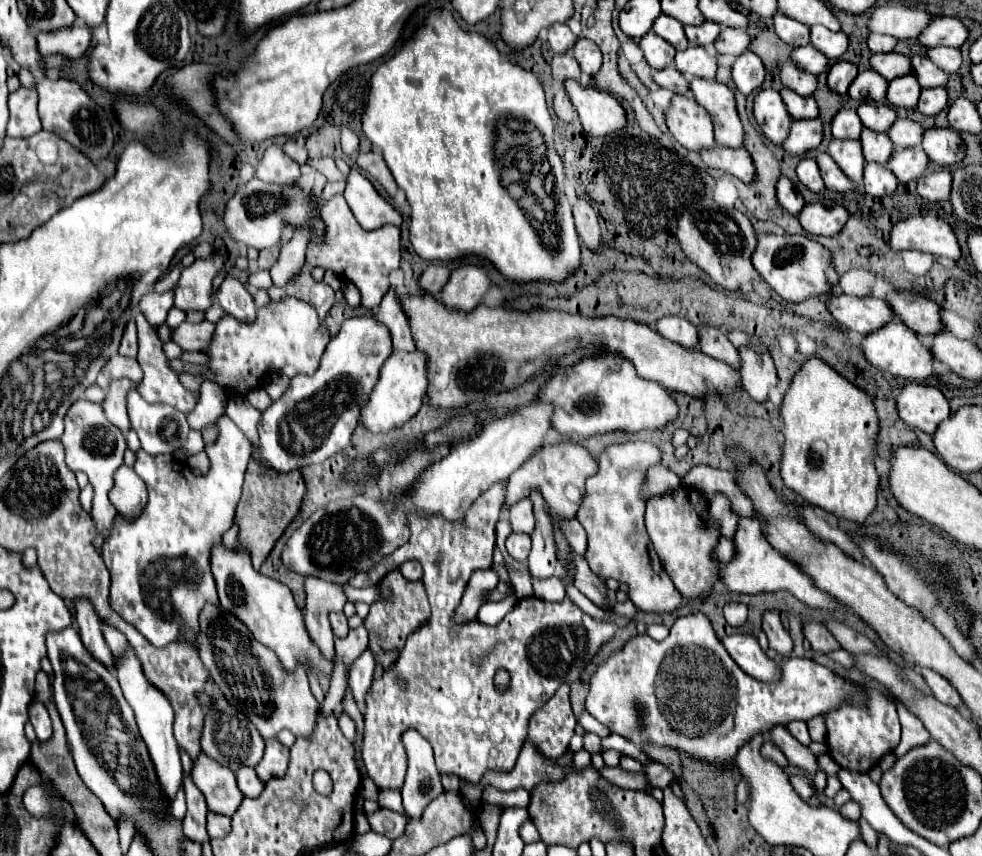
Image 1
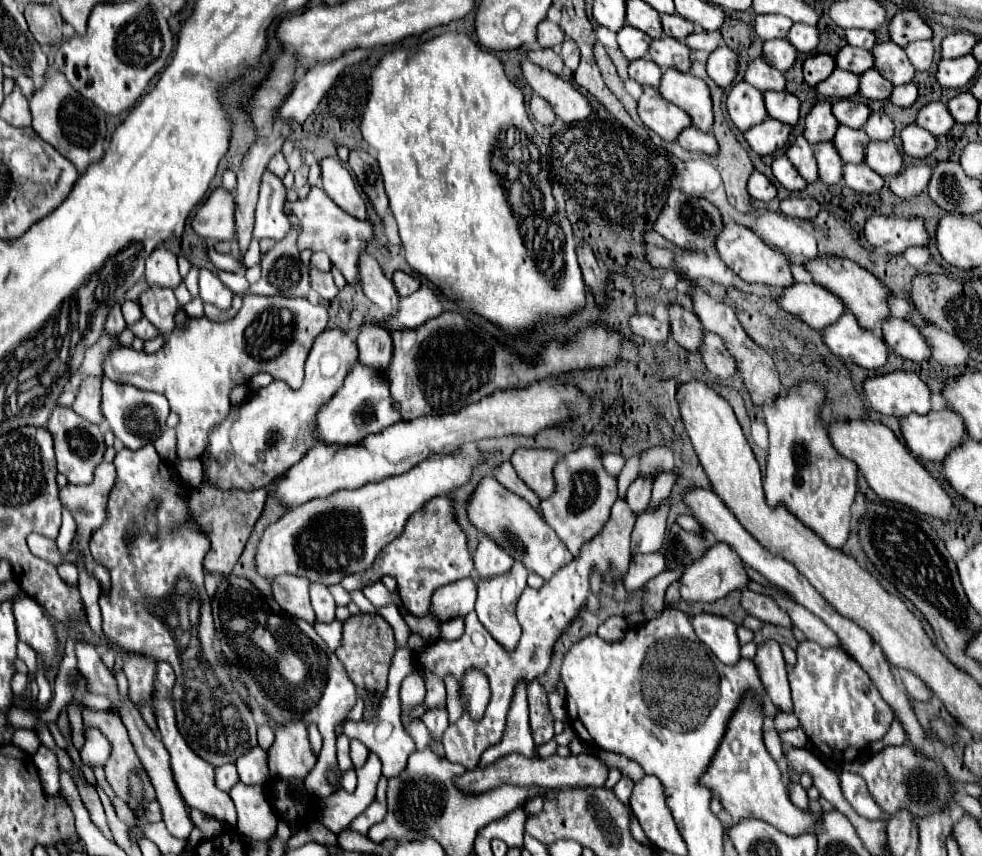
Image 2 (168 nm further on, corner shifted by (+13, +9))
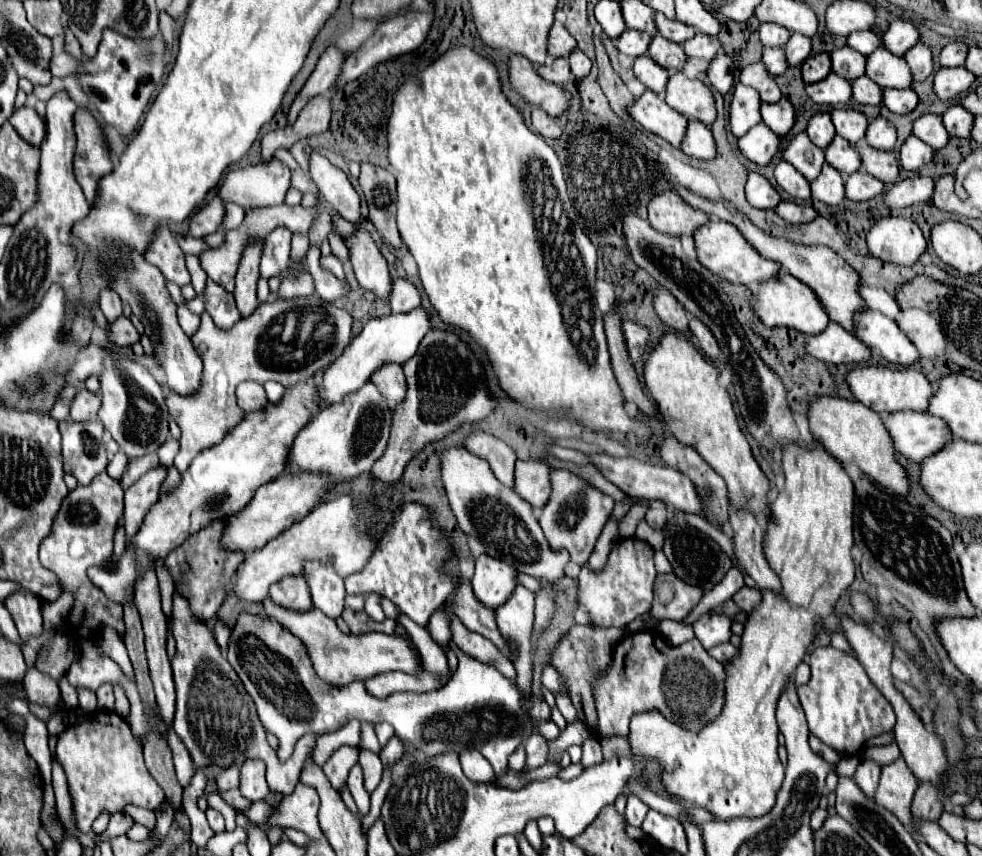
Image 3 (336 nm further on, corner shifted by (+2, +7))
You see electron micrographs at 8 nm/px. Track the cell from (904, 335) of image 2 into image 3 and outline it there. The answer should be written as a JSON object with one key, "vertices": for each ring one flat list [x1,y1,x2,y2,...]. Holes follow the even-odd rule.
{"vertices":[[864,309,856,317,856,337,870,349,878,349,880,355,898,365,912,365,920,359,916,345,896,325,894,319,880,311]]}

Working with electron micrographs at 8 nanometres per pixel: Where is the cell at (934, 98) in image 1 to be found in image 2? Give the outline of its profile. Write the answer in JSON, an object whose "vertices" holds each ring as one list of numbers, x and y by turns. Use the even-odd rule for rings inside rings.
{"vertices":[[907,83,907,85,901,85,901,87,893,87,891,95,889,95,889,101,897,107,911,107,917,99,917,87,915,83]]}

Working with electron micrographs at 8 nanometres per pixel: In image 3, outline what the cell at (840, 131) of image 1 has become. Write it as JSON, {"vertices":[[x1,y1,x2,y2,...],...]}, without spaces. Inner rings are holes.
{"vertices":[[818,113,818,115,814,115,810,119,810,123,808,123,808,131,806,133,808,133,808,137,812,139,814,145,826,149,832,143,832,139,836,137,830,113]]}

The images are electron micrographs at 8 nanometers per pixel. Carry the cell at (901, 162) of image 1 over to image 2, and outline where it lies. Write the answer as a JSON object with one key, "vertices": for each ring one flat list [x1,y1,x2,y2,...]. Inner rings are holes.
{"vertices":[[873,141,867,145,863,161,881,177,891,177,901,171,903,155,893,141]]}

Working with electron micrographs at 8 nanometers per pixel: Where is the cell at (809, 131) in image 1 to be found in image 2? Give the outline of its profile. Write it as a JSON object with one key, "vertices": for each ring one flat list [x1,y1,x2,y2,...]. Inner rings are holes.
{"vertices":[[765,119,759,125,753,125,751,129,747,129,743,137,751,147,751,151,755,151,757,155,769,155,775,149,781,149,787,145,789,133,791,133,789,125,779,125,779,121]]}

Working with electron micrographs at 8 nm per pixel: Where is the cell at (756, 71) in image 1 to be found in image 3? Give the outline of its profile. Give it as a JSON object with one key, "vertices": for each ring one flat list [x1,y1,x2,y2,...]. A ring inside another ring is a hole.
{"vertices":[[720,53,712,59,712,63,708,67,708,79,722,95,726,95,730,91,730,87,734,85,732,65,734,65,732,57,728,57,726,53]]}

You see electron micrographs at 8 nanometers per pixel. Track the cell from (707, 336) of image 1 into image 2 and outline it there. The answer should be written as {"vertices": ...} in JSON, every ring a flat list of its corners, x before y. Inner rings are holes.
{"vertices":[[671,303,669,321,671,321,671,333,673,333,675,341,681,347,685,347,687,351,697,351,703,327,699,325,699,319,691,313,691,309,683,309,683,307]]}

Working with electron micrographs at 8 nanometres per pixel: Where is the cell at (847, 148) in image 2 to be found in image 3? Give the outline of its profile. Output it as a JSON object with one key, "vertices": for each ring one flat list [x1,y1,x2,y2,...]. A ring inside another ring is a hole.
{"vertices":[[840,135,834,137,832,145,828,145,826,163,836,167,838,171,842,171,844,175,852,175,854,171,858,171,862,167,856,147,850,147,850,143,846,143,846,139,842,139]]}

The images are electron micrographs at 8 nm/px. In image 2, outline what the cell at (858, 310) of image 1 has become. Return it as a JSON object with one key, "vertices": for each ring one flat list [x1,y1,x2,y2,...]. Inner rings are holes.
{"vertices":[[795,283,781,289,777,305,817,331,825,329,831,321,837,321,837,317,843,315,839,299,831,297,831,293,823,291,823,287,815,283]]}

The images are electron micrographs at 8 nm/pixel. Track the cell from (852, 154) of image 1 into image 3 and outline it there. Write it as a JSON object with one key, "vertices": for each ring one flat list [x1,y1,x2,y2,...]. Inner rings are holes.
{"vertices":[[824,163,822,173,810,183,812,197,826,205,838,205,844,199,844,177,838,169]]}

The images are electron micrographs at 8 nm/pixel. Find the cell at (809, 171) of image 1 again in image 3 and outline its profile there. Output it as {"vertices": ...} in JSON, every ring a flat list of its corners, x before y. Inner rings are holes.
{"vertices":[[780,161,776,165,774,177,778,181,778,185,790,193,794,199,810,199,810,183,804,179,804,175,798,175,798,171,794,171,794,167,790,167,790,163]]}

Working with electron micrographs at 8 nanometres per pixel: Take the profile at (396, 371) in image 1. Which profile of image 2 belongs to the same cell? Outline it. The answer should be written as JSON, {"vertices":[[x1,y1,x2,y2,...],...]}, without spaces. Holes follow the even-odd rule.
{"vertices":[[353,365,343,387,319,407,315,439,325,445,359,445,367,435,381,433,385,427,399,421,399,413,391,409,387,381,379,373,371,373,365,365]]}

